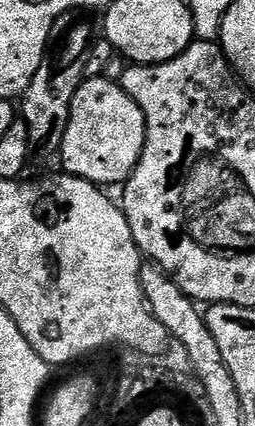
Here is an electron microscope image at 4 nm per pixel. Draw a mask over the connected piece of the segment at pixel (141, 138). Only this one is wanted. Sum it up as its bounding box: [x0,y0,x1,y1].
[61,76,147,188]

